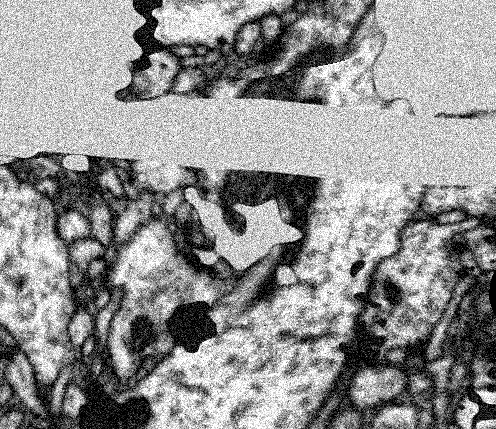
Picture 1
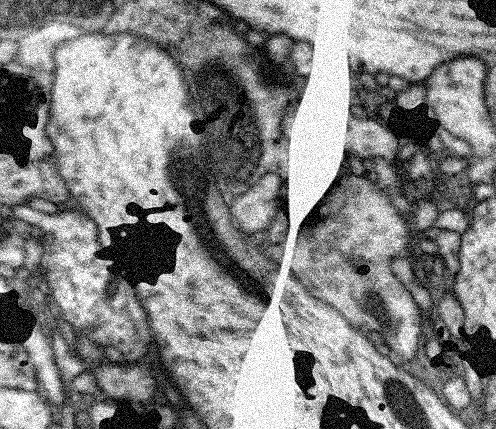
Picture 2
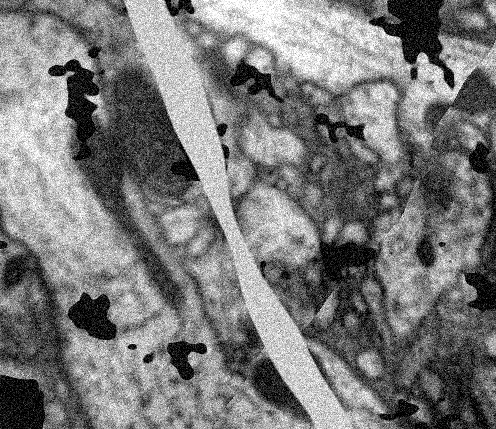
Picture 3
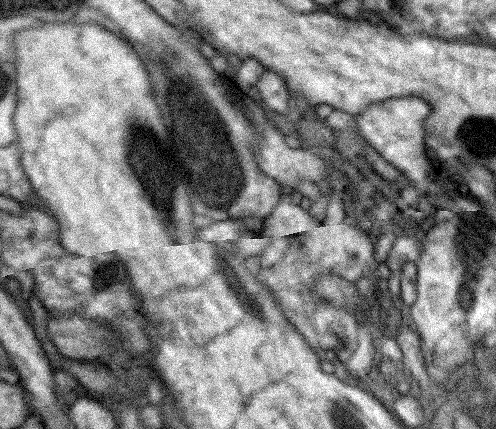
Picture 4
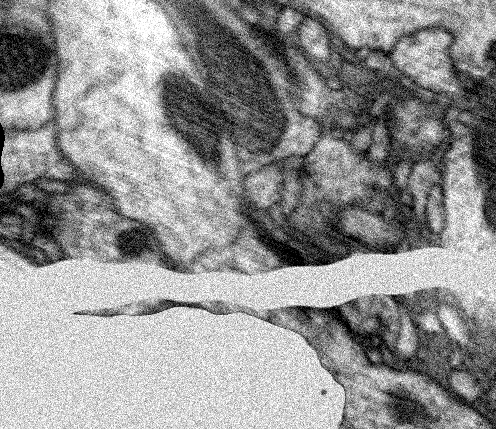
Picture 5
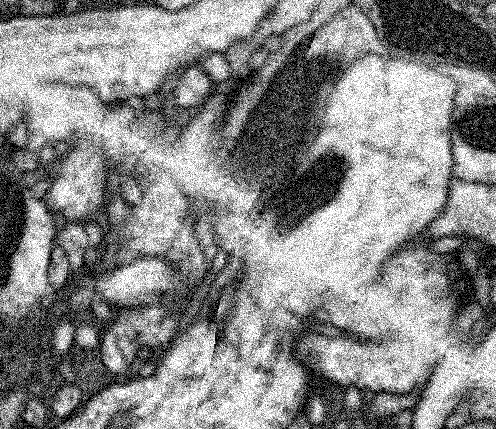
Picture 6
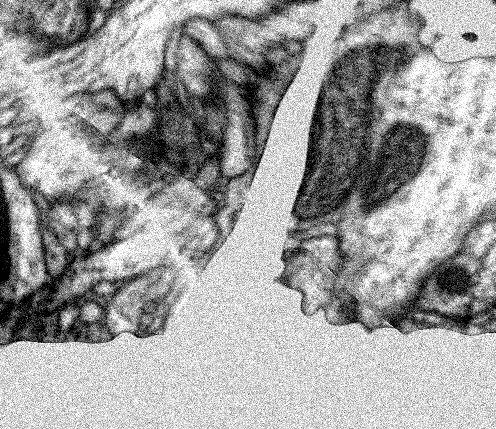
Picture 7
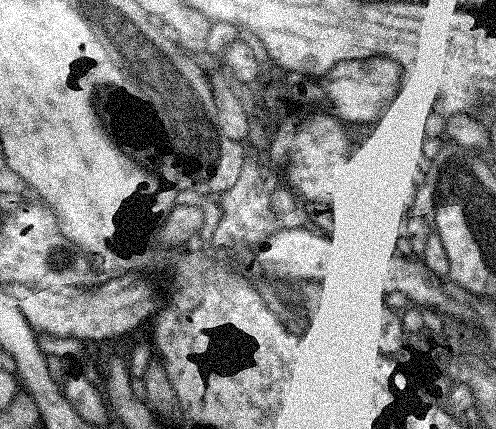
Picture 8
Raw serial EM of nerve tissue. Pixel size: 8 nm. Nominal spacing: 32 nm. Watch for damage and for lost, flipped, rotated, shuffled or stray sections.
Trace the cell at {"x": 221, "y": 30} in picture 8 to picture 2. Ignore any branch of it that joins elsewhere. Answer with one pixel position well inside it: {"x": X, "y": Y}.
{"x": 279, "y": 46}

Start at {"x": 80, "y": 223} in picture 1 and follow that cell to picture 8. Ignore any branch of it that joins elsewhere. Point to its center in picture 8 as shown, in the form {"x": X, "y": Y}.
{"x": 418, "y": 229}

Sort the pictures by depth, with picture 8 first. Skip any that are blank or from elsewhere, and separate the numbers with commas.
8, 7, 6, 5, 4, 3, 2, 1

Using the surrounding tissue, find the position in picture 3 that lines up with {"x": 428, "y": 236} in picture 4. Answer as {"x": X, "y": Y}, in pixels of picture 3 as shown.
{"x": 372, "y": 221}

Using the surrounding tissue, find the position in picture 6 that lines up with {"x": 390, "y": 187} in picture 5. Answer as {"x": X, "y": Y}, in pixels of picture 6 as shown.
{"x": 104, "y": 243}

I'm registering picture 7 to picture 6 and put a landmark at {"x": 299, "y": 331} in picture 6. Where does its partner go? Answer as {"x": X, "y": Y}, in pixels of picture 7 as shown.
{"x": 402, "y": 321}

